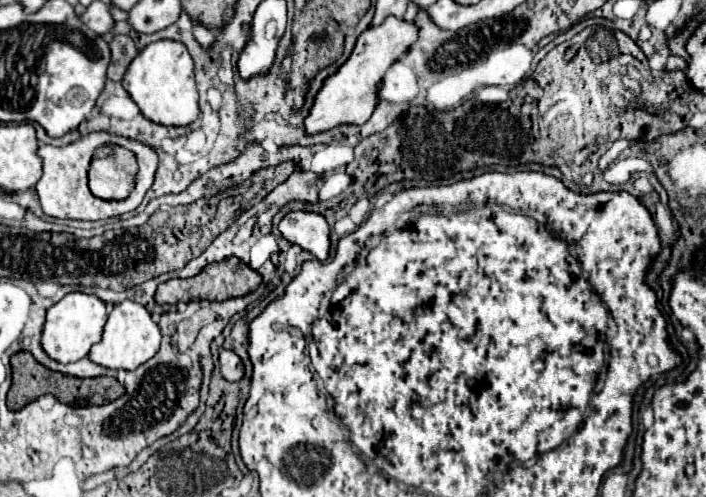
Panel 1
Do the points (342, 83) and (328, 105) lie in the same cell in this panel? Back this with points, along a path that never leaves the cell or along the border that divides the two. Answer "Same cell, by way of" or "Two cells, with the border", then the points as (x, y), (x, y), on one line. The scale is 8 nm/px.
Same cell, by way of (334, 94)

